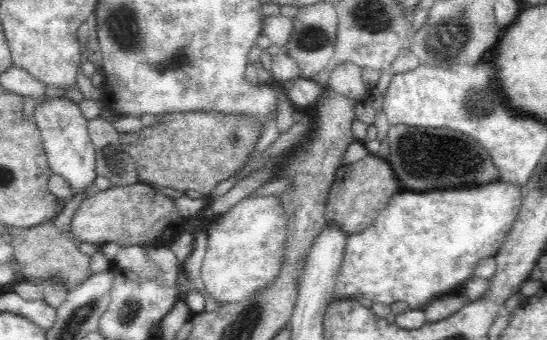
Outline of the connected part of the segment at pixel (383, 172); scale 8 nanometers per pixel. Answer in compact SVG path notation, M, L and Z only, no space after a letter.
M376 154L367 155L336 170L325 206L325 225L339 225L347 236L360 233L373 224L377 215L387 206L389 199L404 187L395 176L391 165Z

